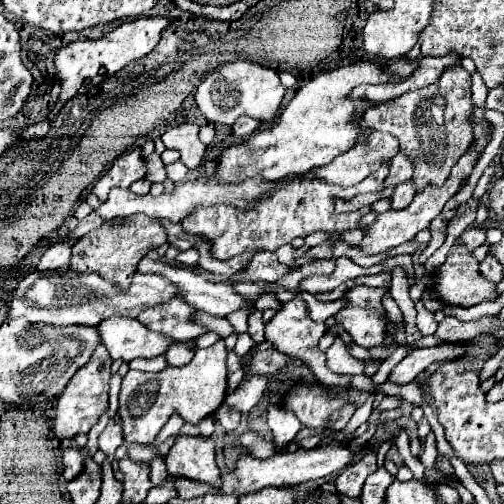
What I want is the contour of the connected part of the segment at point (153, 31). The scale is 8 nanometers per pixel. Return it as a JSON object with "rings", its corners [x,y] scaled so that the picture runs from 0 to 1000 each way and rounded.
{"rings":[[[276,36],[264,44],[248,44],[236,56],[228,56],[220,67],[212,67],[200,79],[165,79],[165,83],[141,83],[129,95],[121,95],[109,111],[109,131],[121,151],[121,190],[117,198],[141,198],[141,179],[153,179],[153,167],[177,163],[200,163],[224,147],[232,147],[240,135],[248,135],[256,123],[268,123],[284,111],[292,111],[312,83],[319,79],[319,63],[339,48],[335,36]]]}

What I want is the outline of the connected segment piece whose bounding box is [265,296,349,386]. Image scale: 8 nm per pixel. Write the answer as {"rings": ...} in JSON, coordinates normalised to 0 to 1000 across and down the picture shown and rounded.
{"rings":[[[589,587],[581,591],[577,599],[562,603],[562,611],[542,627],[542,635],[526,647],[526,671],[530,679],[538,679],[554,698],[569,702],[569,706],[581,706],[581,710],[597,710],[621,738],[625,738],[625,750],[645,762],[645,766],[685,766],[692,758],[692,750],[677,750],[661,738],[653,738],[653,730],[645,726],[645,702],[633,694],[633,675],[637,667],[645,663],[649,647],[645,643],[629,643],[613,631],[613,611],[609,611],[609,599]]]}

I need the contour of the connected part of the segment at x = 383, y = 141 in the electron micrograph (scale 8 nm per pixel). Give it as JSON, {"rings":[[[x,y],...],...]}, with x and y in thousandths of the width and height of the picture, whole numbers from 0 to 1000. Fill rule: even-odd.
{"rings":[[[736,262],[724,286],[708,286],[692,302],[661,313],[653,325],[613,337],[609,349],[649,365],[673,365],[681,373],[704,369],[736,341],[752,337],[760,321],[776,321],[788,302],[792,282],[776,266]]]}

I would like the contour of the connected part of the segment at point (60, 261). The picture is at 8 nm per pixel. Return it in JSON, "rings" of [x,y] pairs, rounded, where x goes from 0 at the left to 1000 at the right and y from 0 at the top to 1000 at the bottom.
{"rings":[[[117,480],[89,496],[89,504],[77,516],[73,536],[89,540],[89,536],[109,536],[109,532],[133,532],[137,520],[141,520],[141,488],[129,480]]]}

